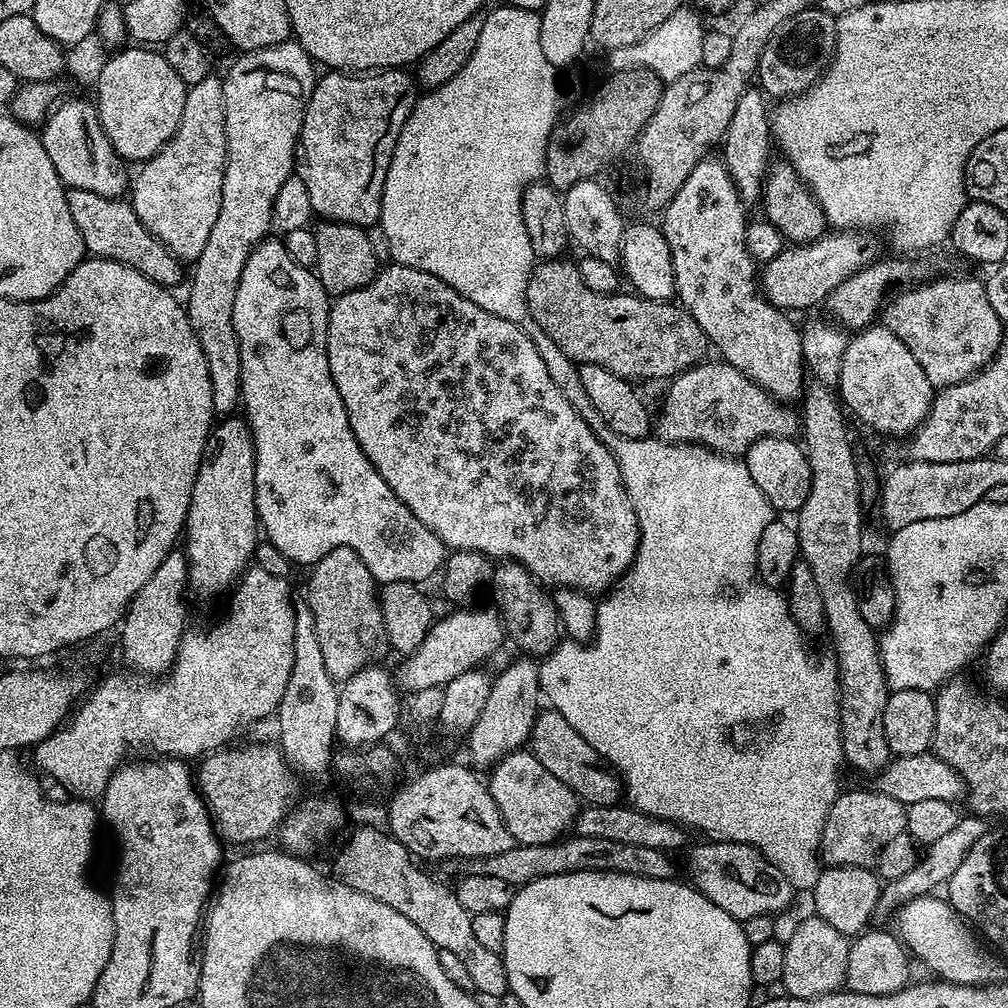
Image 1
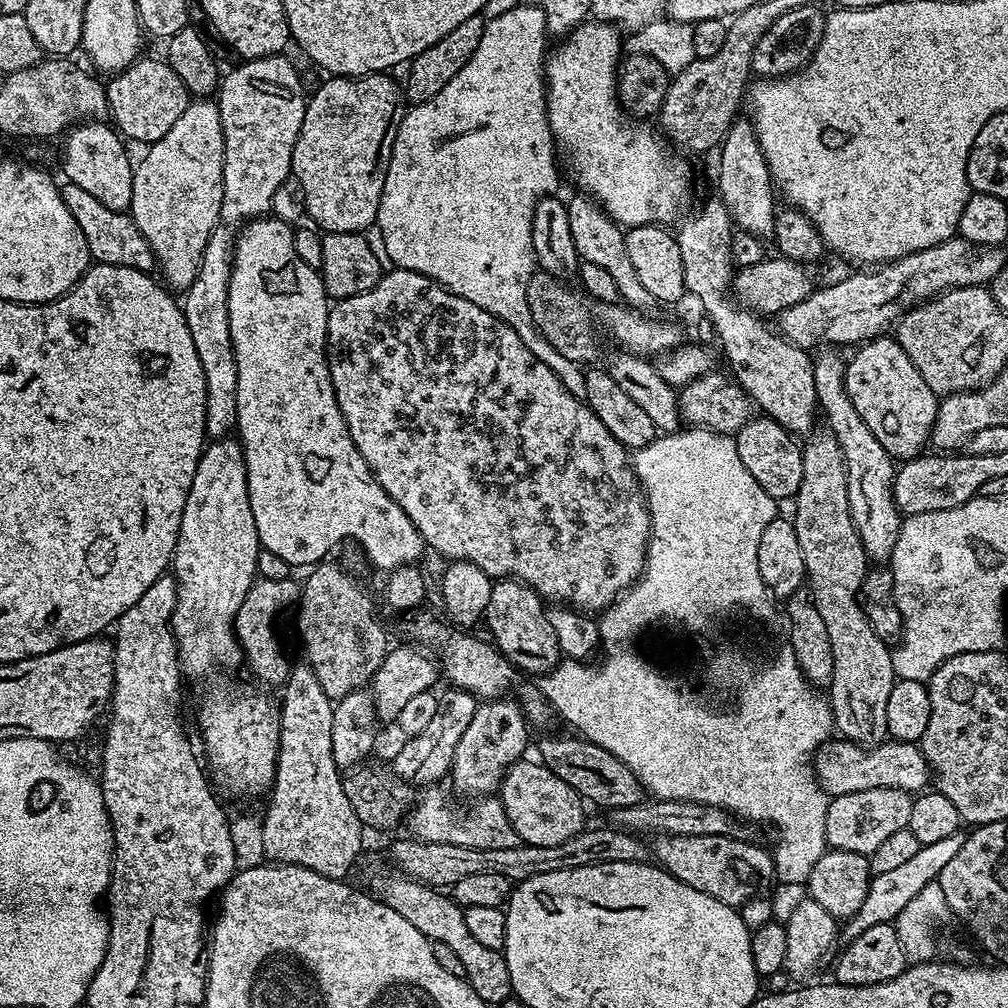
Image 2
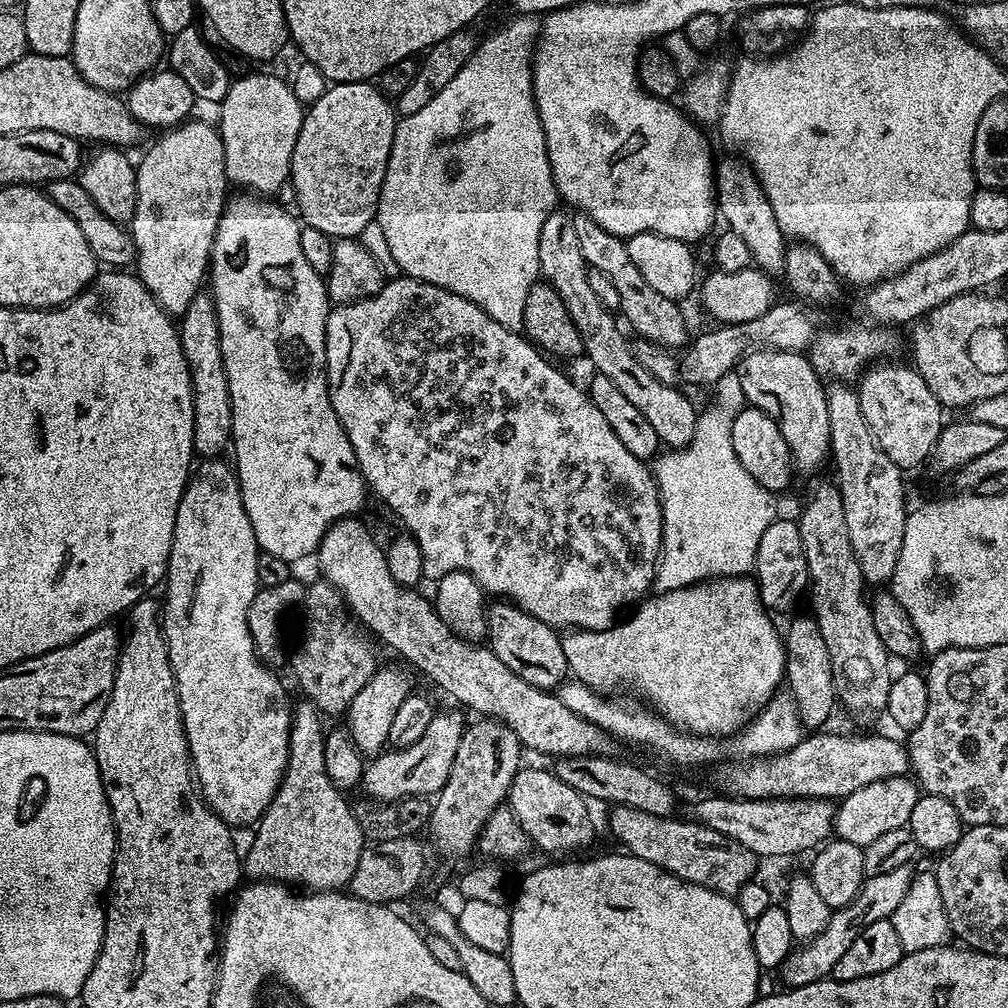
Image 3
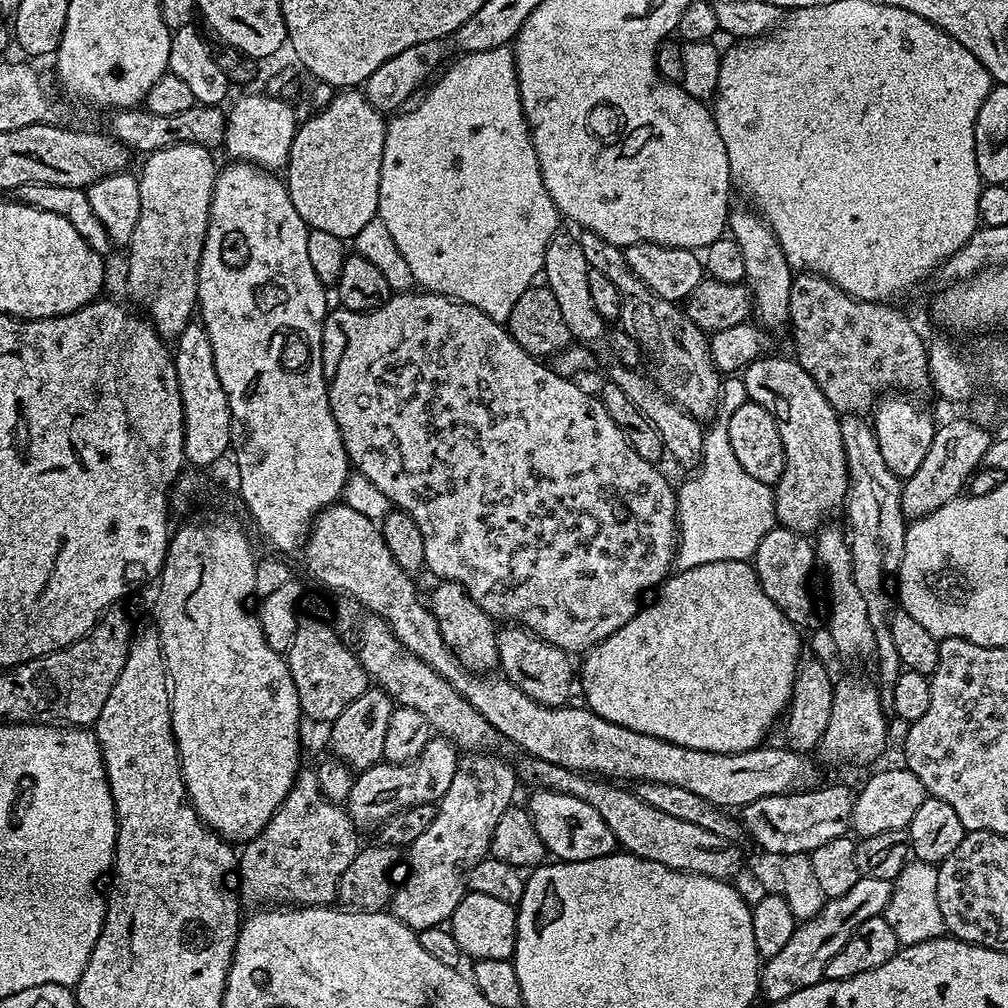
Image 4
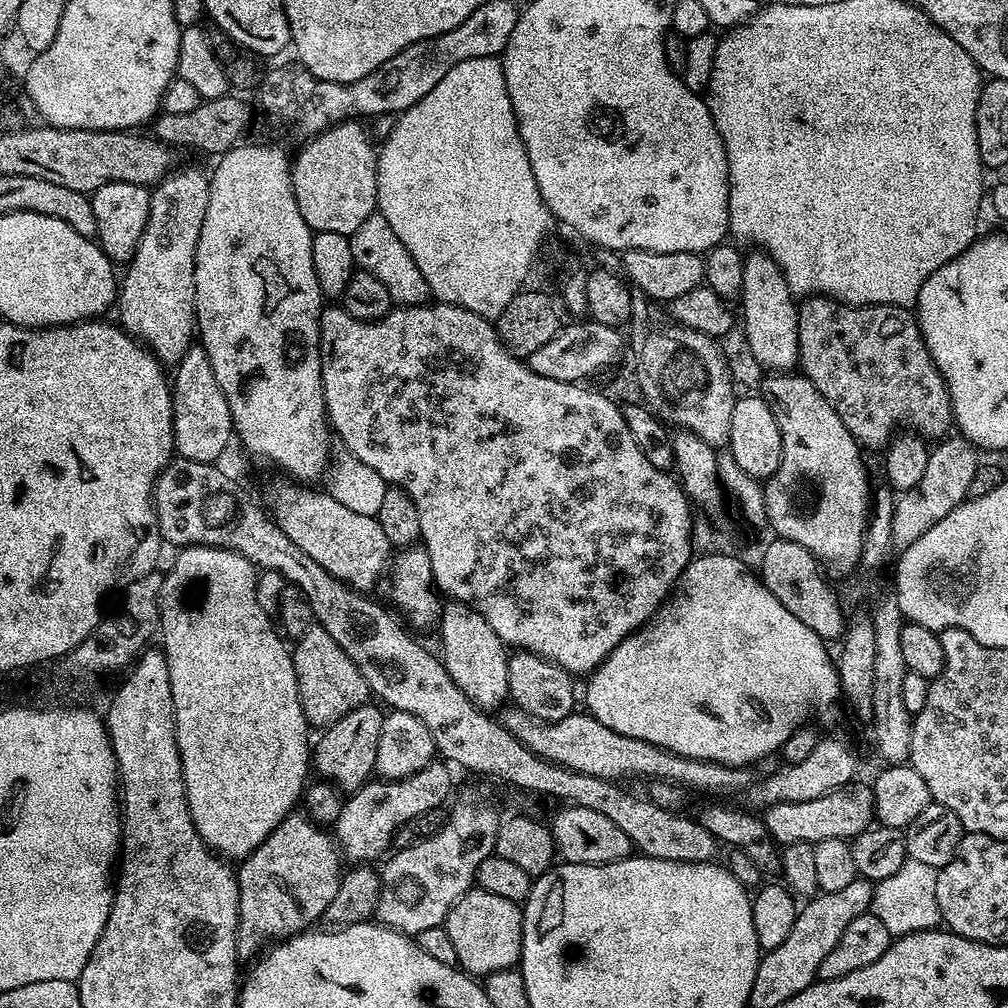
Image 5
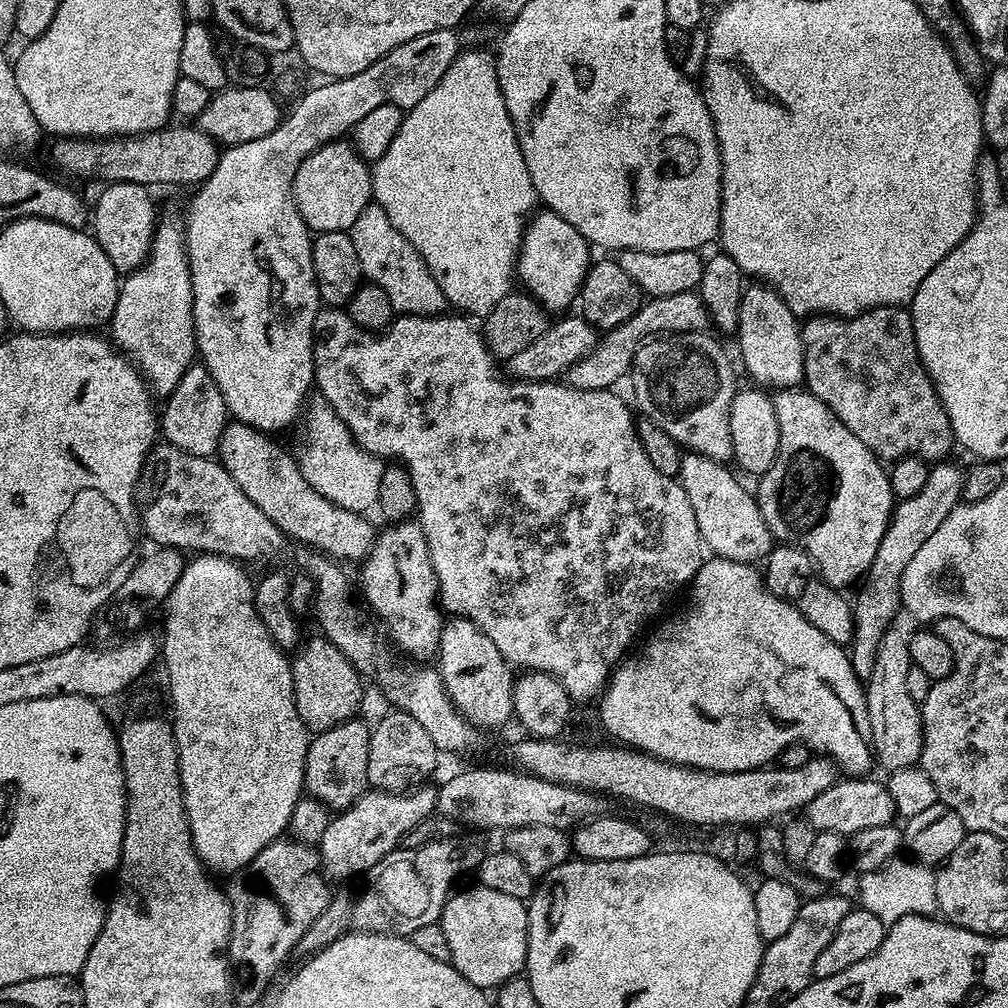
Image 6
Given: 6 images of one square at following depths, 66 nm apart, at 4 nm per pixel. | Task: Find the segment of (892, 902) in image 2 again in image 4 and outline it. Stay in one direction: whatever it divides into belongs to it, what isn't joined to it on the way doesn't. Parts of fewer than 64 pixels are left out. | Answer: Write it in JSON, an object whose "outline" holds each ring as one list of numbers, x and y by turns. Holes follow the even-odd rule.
{"outline":[[861,876,858,882,854,882,854,886,850,886,850,890,846,890,846,894,825,899,816,916,797,923,785,948,763,961,759,995,765,1001,790,998,790,994,798,994,798,990,806,990,806,986,814,986,824,979,826,962,830,962,830,958,834,958,834,954,838,954,838,950,850,942,854,930,858,930,866,918,884,912,891,900,892,888,893,881]]}

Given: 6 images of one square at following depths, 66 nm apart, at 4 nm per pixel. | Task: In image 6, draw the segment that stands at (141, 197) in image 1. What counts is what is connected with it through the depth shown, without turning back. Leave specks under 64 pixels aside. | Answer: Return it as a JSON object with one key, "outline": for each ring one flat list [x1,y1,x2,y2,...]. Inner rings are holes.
{"outline":[[168,212,165,216,163,213,157,219,148,259,121,283,114,314,110,321,111,328,111,343,135,364,137,372,144,377,145,384,157,397,169,396,174,386,178,386,182,374,186,374,186,370,197,359,196,327,192,313,192,279,188,269,188,251,184,249,181,213]]}

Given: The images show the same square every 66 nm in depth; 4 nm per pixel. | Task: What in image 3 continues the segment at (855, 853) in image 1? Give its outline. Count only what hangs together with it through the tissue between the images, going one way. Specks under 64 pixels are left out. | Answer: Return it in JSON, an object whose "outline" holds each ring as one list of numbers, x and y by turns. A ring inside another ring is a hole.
{"outline":[[908,776,882,778,878,782,870,782,870,786,862,786,862,790,854,790,854,794,843,797,836,809,834,832,839,839,854,842,854,846,865,848,874,838,879,838,889,830,898,830,907,825,910,813,914,810,914,802,922,795,915,779]]}

